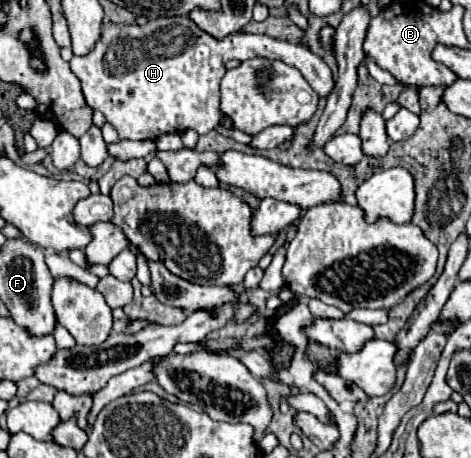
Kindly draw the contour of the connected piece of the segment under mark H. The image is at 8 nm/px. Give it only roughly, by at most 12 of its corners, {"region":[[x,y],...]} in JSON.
{"region":[[188,16],[108,24],[72,56],[86,104],[124,140],[220,122],[232,58],[320,56],[270,36],[218,40]]}

